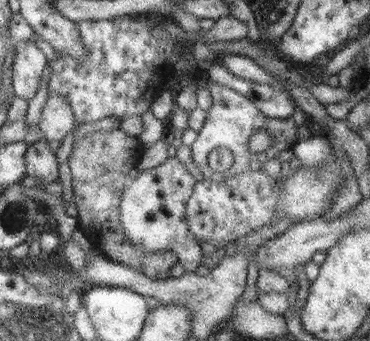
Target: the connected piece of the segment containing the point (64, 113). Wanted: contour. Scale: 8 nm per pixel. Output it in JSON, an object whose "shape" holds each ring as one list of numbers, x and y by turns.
{"shape":[[49,95,44,104,39,128,47,141,61,141,72,131,75,115,67,99]]}

